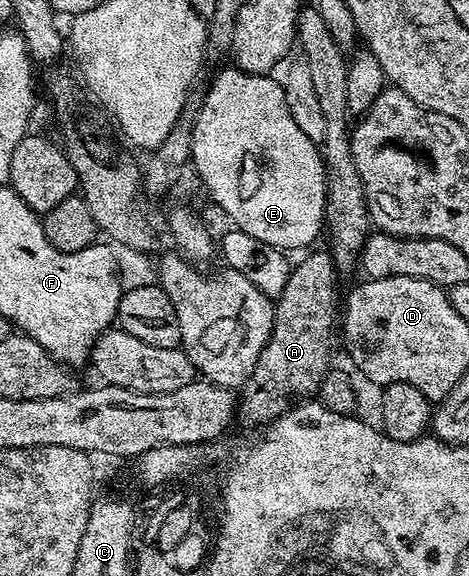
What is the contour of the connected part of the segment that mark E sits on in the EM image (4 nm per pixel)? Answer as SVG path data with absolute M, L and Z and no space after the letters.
M228 69L214 76L205 99L197 106L190 141L192 169L197 169L206 192L236 229L286 252L304 251L320 234L322 237L325 225L325 165L318 143L307 140L295 124L291 108L287 108L285 87L276 77Z

